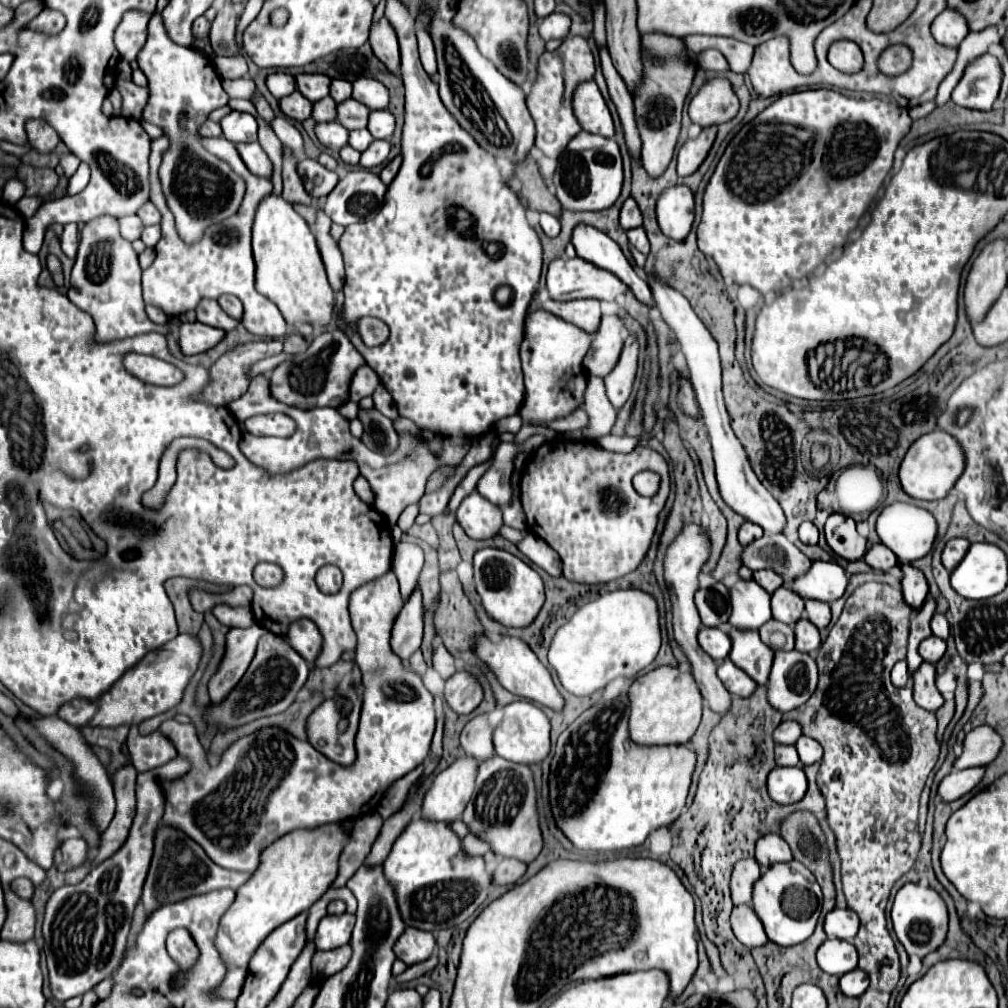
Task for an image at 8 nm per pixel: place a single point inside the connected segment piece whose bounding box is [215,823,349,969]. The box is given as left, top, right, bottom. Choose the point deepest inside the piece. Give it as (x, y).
(295, 871)

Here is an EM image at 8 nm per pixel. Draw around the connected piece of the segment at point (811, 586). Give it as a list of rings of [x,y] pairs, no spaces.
[[[813,561],[811,569],[797,577],[789,587],[803,599],[819,599],[831,603],[845,593],[847,583],[849,577],[841,565],[833,561]]]

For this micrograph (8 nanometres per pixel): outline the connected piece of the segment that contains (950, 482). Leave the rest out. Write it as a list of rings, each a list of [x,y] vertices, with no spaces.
[[[935,429],[927,433],[925,437],[919,437],[907,451],[901,469],[899,469],[899,479],[907,495],[913,499],[923,499],[923,501],[937,501],[947,497],[947,493],[953,489],[957,483],[959,475],[965,471],[965,453],[961,453],[961,445],[949,437],[949,433]]]

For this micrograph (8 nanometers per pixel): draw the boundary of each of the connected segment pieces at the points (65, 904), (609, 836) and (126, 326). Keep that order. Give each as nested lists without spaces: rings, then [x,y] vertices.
[[[175,757],[163,767],[139,773],[137,777],[137,815],[125,845],[101,865],[89,871],[89,875],[69,887],[53,891],[45,905],[43,939],[49,965],[49,981],[53,997],[67,1001],[75,995],[85,995],[99,981],[107,979],[113,969],[123,961],[125,941],[131,929],[133,909],[141,899],[143,883],[153,853],[153,833],[163,817],[165,799],[157,779],[177,779],[187,773],[189,763],[183,757]]]
[[[619,695],[613,703],[597,703],[583,711],[565,729],[555,747],[549,775],[549,797],[557,825],[581,851],[621,851],[641,845],[647,835],[681,815],[685,807],[697,753],[689,745],[643,747],[629,739],[629,697]]]
[[[101,215],[83,225],[67,297],[71,303],[93,317],[97,327],[97,341],[125,339],[149,331],[159,331],[165,335],[169,331],[169,325],[155,325],[149,321],[143,305],[141,275],[138,255],[133,251],[131,243],[121,237],[117,217]]]

